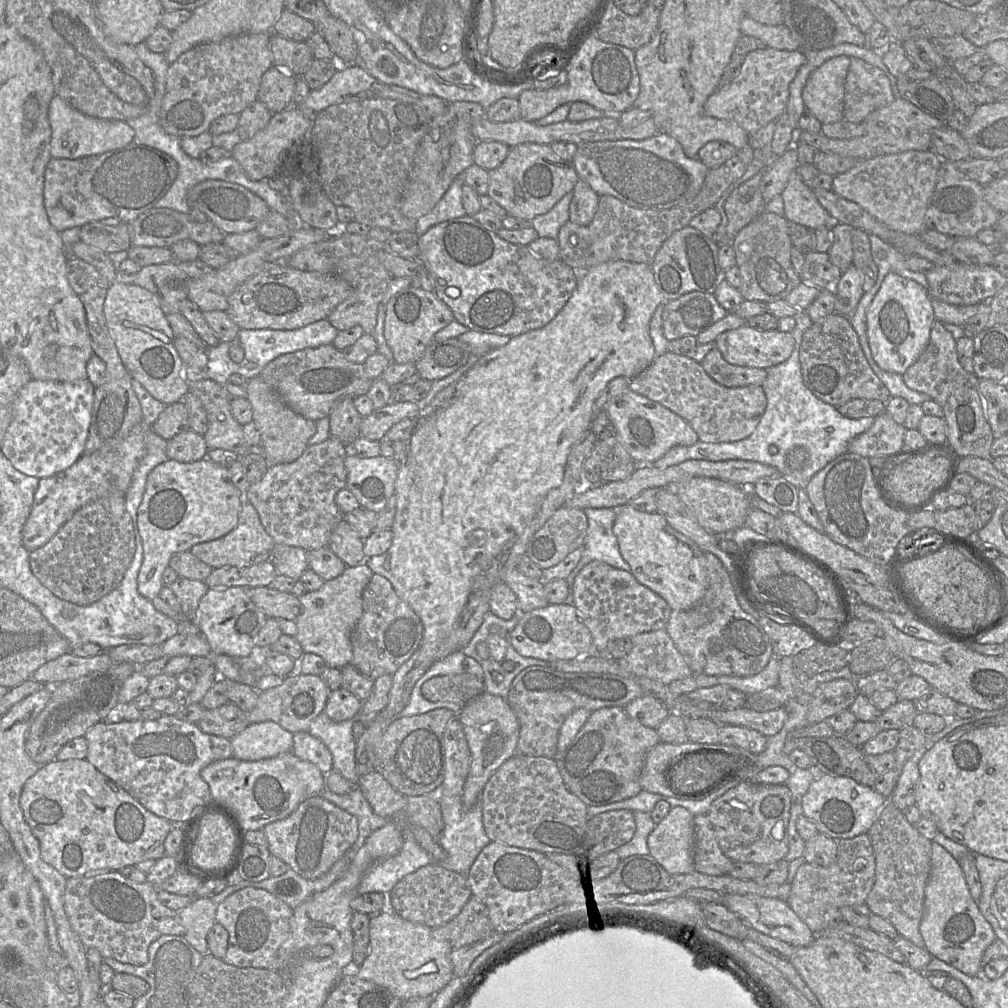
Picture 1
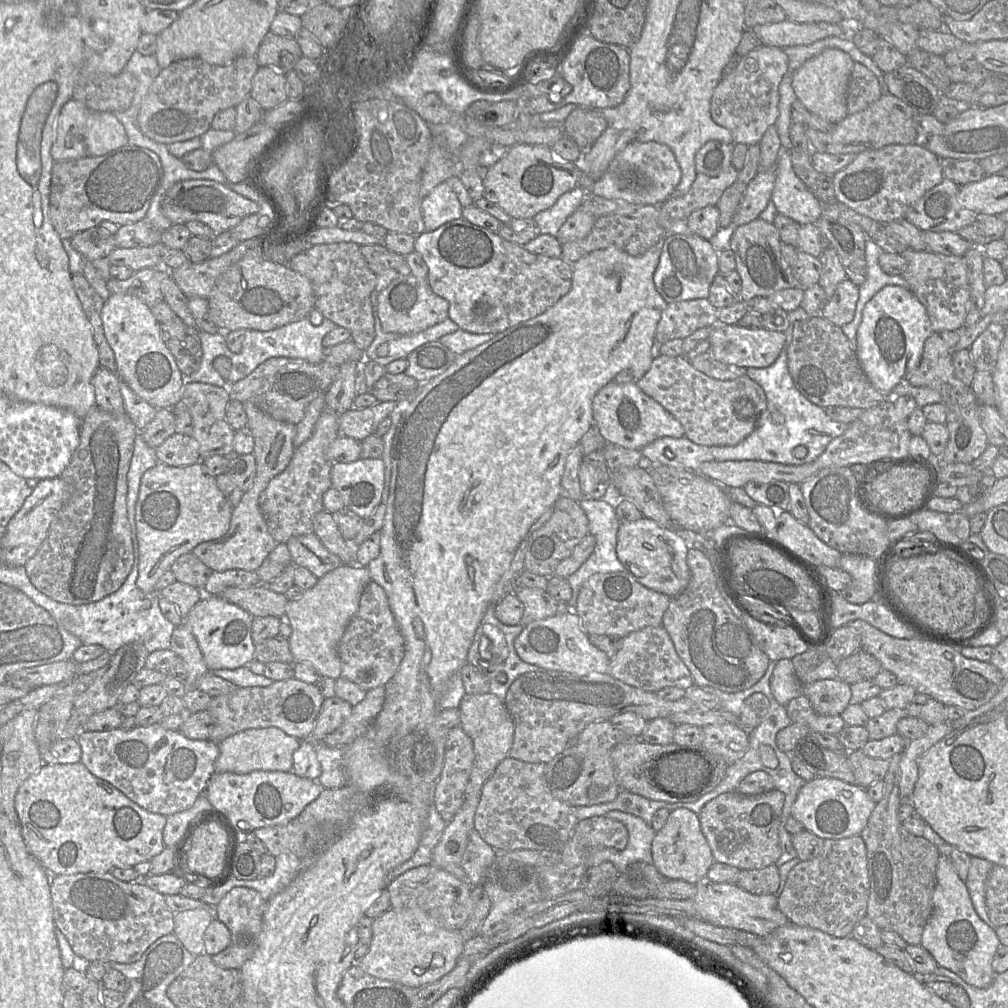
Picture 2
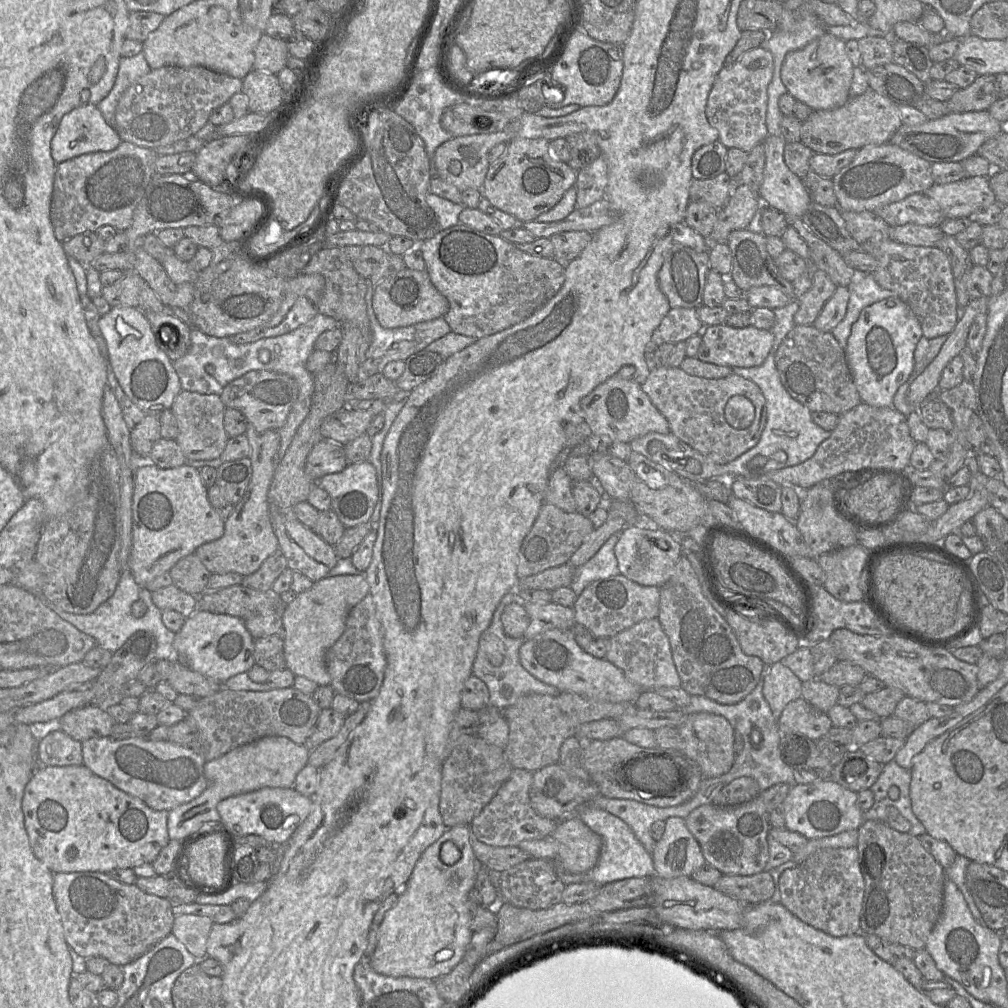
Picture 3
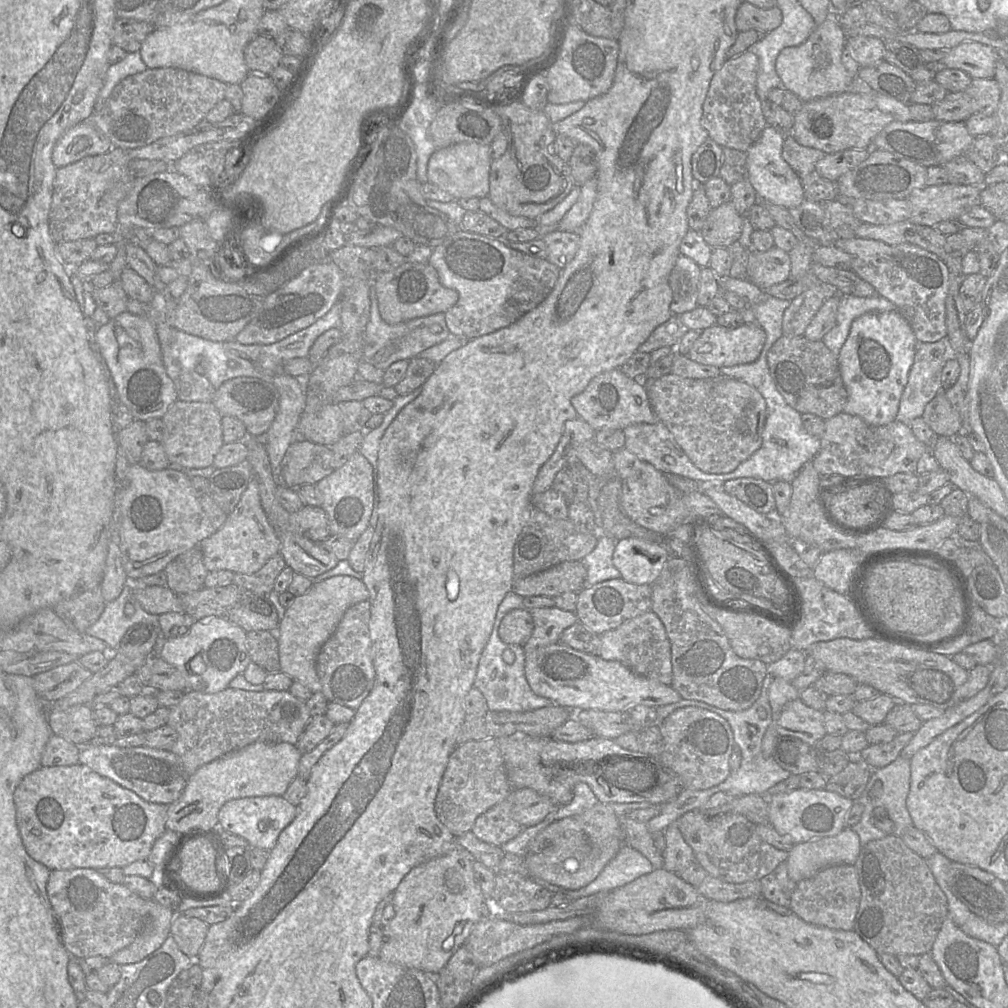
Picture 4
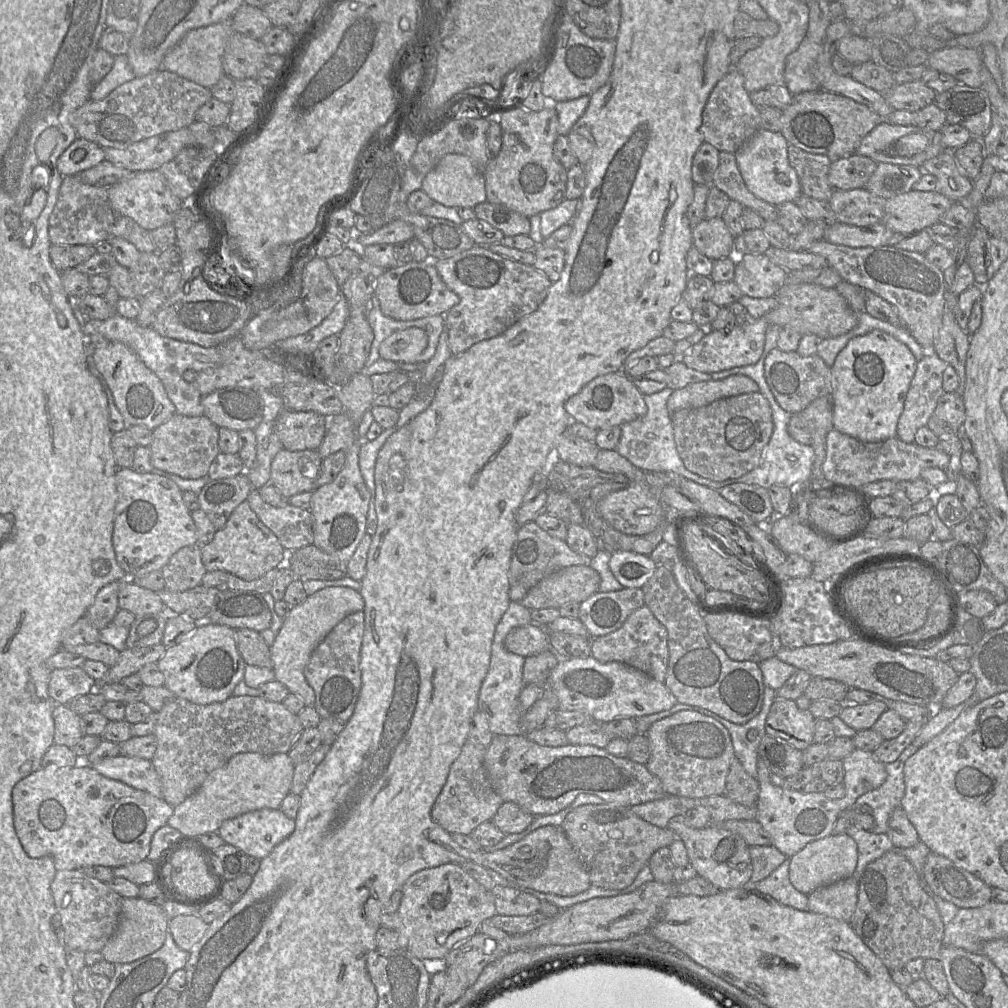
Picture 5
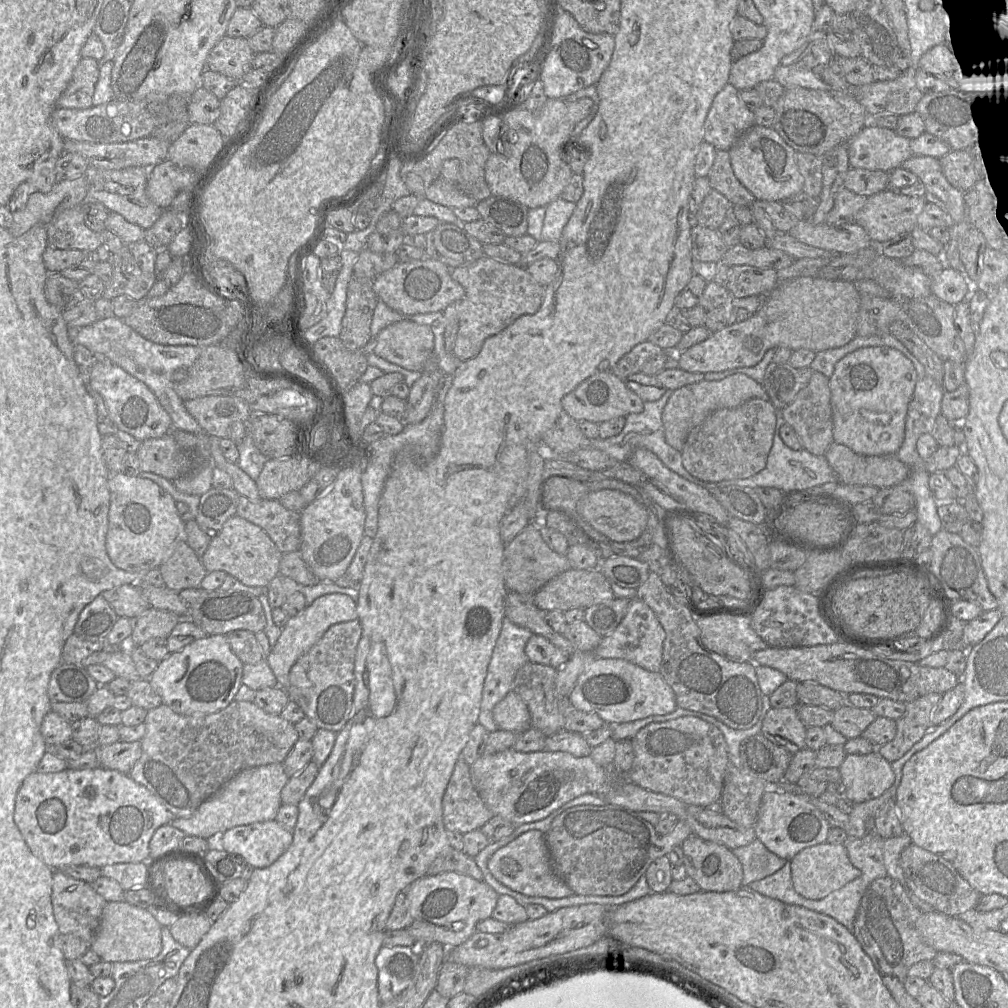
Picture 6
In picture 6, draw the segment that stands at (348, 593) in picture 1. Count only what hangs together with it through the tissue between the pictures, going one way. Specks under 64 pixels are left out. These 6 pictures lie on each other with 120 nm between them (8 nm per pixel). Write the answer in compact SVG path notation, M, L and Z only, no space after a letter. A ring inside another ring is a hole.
M325 594L306 606L296 616L290 617L274 647L267 656L267 662L277 678L278 686L288 694L289 673L296 661L305 654L334 624L358 618L357 603L347 594Z

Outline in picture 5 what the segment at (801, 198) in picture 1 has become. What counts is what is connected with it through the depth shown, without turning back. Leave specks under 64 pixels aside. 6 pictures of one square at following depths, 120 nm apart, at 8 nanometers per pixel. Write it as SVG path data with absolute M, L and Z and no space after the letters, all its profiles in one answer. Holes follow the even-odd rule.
M759 129L735 152L739 171L749 191L774 206L795 202L802 195L798 174L788 160L788 145L781 132Z

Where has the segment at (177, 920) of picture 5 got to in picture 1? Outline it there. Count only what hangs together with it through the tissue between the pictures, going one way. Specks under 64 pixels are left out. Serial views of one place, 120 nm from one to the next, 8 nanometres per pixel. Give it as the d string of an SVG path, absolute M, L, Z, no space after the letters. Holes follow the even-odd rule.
M194 897L178 913L185 928L183 937L199 953L208 953L207 935L216 922L217 905L210 898Z

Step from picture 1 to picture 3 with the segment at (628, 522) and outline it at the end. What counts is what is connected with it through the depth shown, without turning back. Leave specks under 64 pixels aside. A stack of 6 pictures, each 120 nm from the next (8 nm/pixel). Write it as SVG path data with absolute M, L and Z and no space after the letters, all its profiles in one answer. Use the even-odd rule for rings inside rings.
M625 527L615 546L615 556L620 574L642 586L661 587L672 576L677 561L682 555L682 547L669 532L640 527Z

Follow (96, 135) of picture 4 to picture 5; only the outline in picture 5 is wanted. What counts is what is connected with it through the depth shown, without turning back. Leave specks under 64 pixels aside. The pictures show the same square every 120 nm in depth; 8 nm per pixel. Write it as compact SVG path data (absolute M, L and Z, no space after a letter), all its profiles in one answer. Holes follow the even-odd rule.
M76 138L57 160L62 176L73 176L105 160L104 149L97 143Z

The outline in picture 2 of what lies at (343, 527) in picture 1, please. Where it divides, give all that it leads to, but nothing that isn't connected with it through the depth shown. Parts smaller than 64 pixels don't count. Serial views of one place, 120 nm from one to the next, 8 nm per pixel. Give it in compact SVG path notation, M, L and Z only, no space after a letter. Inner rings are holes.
M319 512L313 524L314 534L329 552L337 555L342 564L355 563L355 546L343 538L332 513Z

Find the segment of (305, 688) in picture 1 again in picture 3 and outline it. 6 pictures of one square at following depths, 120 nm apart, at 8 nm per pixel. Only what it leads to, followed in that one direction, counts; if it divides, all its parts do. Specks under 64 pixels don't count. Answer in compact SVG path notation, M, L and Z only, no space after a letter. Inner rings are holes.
M223 687L218 692L198 699L193 709L187 712L187 720L191 720L197 728L197 739L191 746L206 762L216 759L230 750L251 743L266 736L287 737L296 744L304 744L317 720L321 708L311 695L294 687L270 689L267 691L234 691Z

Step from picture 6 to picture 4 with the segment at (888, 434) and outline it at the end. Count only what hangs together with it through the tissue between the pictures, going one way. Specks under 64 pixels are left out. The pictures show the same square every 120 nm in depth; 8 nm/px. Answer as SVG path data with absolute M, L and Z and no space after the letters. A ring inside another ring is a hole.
M898 310L868 312L853 321L838 363L847 391L846 414L859 416L868 425L883 426L894 420L915 358L917 339Z

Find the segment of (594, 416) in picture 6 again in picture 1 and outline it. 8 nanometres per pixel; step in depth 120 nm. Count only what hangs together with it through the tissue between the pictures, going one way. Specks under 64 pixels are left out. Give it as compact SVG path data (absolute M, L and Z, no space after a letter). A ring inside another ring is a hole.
M630 389L606 404L615 434L628 450L634 462L653 464L675 446L692 446L699 441L694 428L681 416L660 403Z

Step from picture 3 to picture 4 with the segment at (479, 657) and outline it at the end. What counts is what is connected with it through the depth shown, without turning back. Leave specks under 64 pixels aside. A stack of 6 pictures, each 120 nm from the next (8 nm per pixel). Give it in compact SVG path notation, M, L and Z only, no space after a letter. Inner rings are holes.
M512 590L506 594L498 607L492 633L478 663L474 686L482 692L491 711L524 712L554 704L552 700L539 696L532 691L525 677L524 647L522 645L507 644L499 636L499 626L504 616L513 609L525 608L523 598ZM505 650L514 653L513 663L508 664L504 661L503 653Z

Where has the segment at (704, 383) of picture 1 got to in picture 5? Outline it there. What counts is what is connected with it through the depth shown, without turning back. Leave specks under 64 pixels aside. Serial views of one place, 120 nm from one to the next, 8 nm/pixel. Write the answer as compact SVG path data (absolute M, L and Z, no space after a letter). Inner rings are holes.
M759 391L722 398L700 408L678 410L671 414L671 422L685 467L713 481L738 478L757 468L774 430L770 404Z

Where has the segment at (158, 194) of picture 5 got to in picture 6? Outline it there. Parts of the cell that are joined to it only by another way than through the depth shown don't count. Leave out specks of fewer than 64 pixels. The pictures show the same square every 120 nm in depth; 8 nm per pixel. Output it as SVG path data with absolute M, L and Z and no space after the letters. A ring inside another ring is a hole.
M90 166L84 173L89 181L89 188L84 201L100 202L110 211L122 215L128 222L146 230L153 226L164 211L147 195L146 186L149 178L149 169L128 167L119 170L108 170Z

